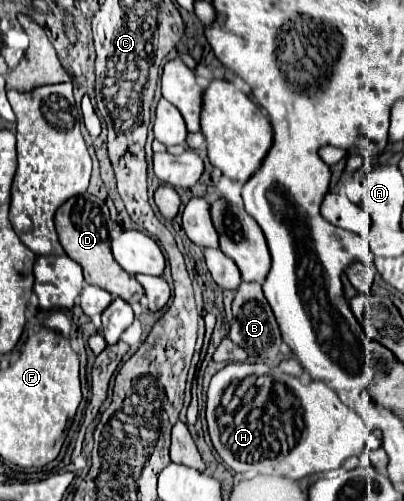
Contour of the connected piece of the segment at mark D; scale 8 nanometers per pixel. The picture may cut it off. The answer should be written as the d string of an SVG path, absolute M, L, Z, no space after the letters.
M92 194L74 196L56 210L54 224L56 224L56 232L58 232L62 248L74 262L82 266L84 278L88 284L100 286L108 290L110 294L124 298L128 304L140 302L140 298L144 296L144 288L136 282L136 278L124 272L118 262L114 262L114 256L110 252L110 236L108 236L110 214L108 214L108 206L104 204L104 200Z

